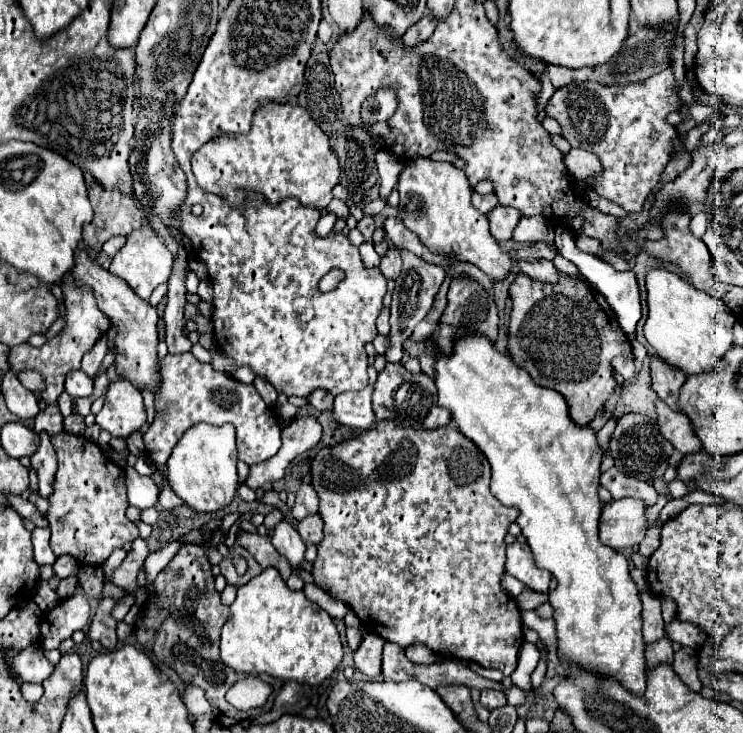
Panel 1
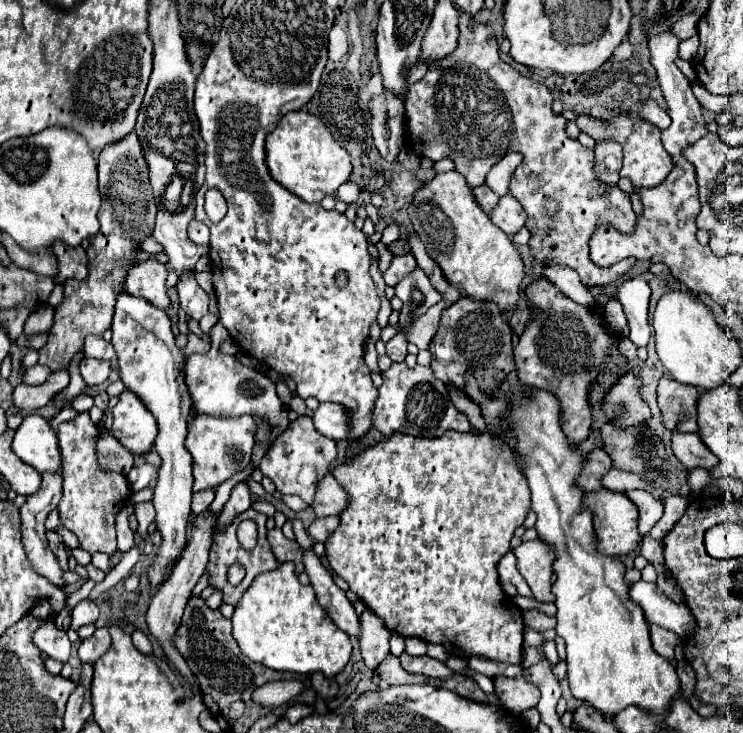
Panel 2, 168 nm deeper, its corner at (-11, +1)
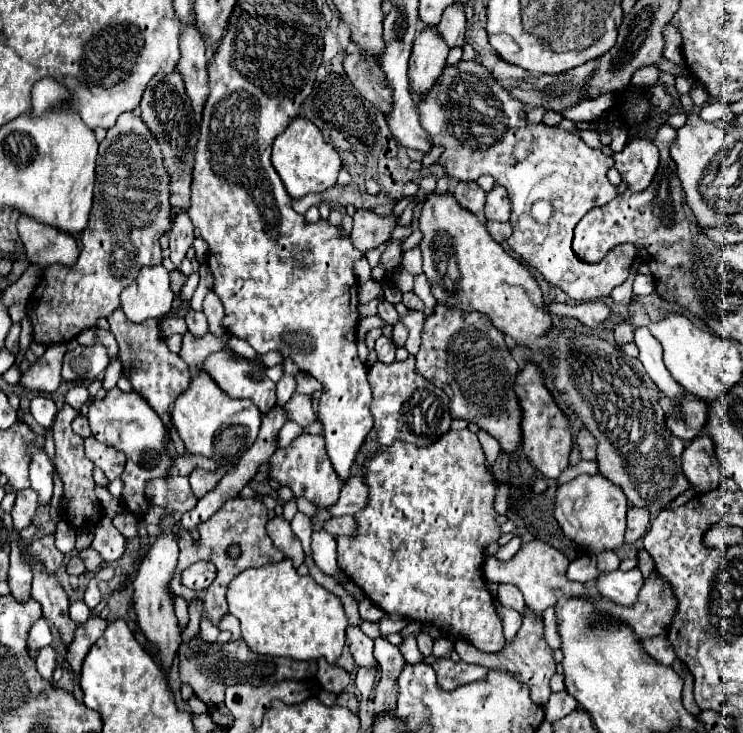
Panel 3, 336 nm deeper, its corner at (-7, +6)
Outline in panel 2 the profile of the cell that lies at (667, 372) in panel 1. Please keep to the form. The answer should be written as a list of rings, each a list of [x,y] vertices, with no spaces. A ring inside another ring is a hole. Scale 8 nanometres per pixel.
[[[662,378],[658,384],[658,408],[662,412],[662,424],[670,432],[698,432],[696,424],[696,400],[700,398],[698,388],[684,386],[672,378]]]

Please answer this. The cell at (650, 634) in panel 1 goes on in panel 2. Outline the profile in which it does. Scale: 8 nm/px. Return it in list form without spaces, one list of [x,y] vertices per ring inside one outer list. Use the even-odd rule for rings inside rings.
[[[650,626],[650,638],[652,638],[652,648],[660,656],[674,660],[674,648],[680,644],[680,638],[674,632],[668,632],[660,626]]]

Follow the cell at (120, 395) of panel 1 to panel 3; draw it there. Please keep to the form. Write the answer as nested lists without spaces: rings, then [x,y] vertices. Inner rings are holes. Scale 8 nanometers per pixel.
[[[118,387],[110,389],[104,399],[94,399],[88,411],[88,421],[92,427],[92,435],[112,445],[114,449],[122,451],[126,455],[126,469],[122,473],[124,481],[124,493],[122,503],[126,511],[134,513],[136,517],[142,517],[148,511],[148,501],[144,497],[144,483],[154,477],[166,477],[166,471],[172,467],[172,453],[164,447],[166,429],[162,419],[144,403],[144,399],[136,391],[120,391]]]

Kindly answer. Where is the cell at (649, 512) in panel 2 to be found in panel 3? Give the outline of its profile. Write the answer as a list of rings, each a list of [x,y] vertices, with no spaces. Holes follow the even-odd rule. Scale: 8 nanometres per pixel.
[[[630,507],[628,509],[628,529],[626,529],[626,543],[634,543],[638,541],[650,525],[650,513],[648,509],[642,507]]]

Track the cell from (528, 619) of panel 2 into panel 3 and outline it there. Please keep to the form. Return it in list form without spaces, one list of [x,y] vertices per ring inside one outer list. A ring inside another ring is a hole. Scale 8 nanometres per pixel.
[[[528,607],[522,613],[522,625],[520,625],[514,641],[512,643],[506,643],[504,651],[500,651],[496,655],[482,653],[482,651],[476,651],[476,647],[472,647],[472,643],[468,643],[468,641],[456,641],[454,649],[460,655],[460,659],[466,661],[466,663],[476,663],[476,665],[484,665],[488,669],[506,671],[506,673],[514,675],[516,679],[520,679],[524,685],[528,685],[530,699],[536,705],[542,705],[544,707],[548,703],[548,697],[552,693],[548,683],[550,683],[550,677],[556,671],[556,663],[554,663],[554,657],[552,657],[552,649],[546,645],[546,641],[542,637],[542,619],[536,613],[532,613]]]

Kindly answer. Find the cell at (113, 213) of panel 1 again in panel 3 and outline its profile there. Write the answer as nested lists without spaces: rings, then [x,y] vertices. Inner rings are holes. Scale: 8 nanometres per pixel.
[[[124,113],[118,117],[116,125],[108,129],[106,139],[100,143],[100,153],[96,159],[96,187],[94,187],[94,207],[90,213],[90,223],[82,231],[82,251],[74,267],[52,265],[44,271],[42,281],[28,303],[28,317],[34,325],[34,341],[42,345],[68,343],[80,331],[96,327],[100,317],[108,317],[120,305],[120,293],[128,287],[140,267],[144,265],[160,265],[162,249],[158,239],[162,233],[170,229],[168,213],[170,213],[170,191],[168,191],[168,171],[162,165],[162,151],[154,135],[148,131],[144,121],[134,113]]]

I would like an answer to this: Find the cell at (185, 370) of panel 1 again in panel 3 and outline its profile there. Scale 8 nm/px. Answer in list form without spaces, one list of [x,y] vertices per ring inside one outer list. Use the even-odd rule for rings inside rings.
[[[218,351],[204,361],[204,371],[218,383],[218,387],[232,399],[252,399],[266,415],[276,405],[276,383],[272,383],[264,369],[260,379],[260,365],[250,361],[234,361],[230,353]]]

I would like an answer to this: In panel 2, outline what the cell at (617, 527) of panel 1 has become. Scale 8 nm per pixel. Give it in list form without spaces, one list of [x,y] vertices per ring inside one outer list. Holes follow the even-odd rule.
[[[600,488],[596,492],[586,492],[582,500],[584,508],[592,512],[592,524],[594,524],[594,534],[596,534],[596,548],[604,556],[614,556],[620,558],[632,550],[638,548],[640,544],[640,534],[636,528],[638,520],[638,508],[630,502],[630,498],[622,492],[612,492],[606,488]]]

